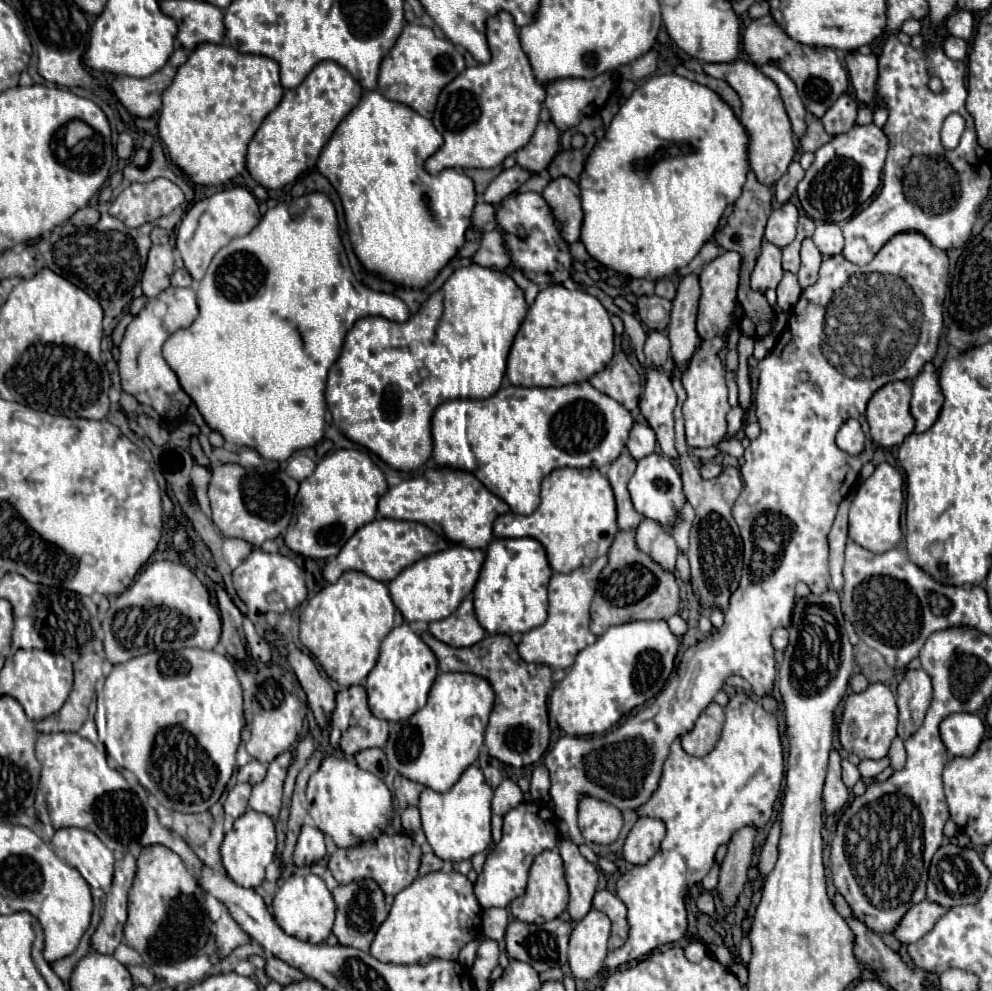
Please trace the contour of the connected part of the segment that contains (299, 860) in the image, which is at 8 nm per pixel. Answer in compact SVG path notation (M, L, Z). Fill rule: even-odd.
M303 825L293 853L295 867L309 867L325 857L325 839L317 827Z

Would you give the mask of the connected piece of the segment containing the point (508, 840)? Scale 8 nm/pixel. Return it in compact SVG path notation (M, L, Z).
M521 803L517 809L511 809L503 817L503 837L501 843L487 855L483 873L477 877L475 895L483 909L489 907L507 907L515 897L525 893L527 871L535 859L545 849L557 849L559 833L553 811L547 807L547 815L541 813L537 803Z

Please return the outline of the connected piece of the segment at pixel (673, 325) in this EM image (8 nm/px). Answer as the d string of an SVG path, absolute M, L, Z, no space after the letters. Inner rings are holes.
M687 275L681 279L677 297L673 299L671 323L669 323L669 341L671 341L671 357L679 371L685 371L697 345L699 335L695 329L697 317L697 301L699 301L699 281L697 275Z

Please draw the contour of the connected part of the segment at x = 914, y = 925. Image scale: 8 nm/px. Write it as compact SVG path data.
M921 901L905 913L905 917L895 929L895 937L901 943L915 943L921 937L925 937L933 929L937 919L943 917L945 913L947 909L943 905L937 905L933 901Z

